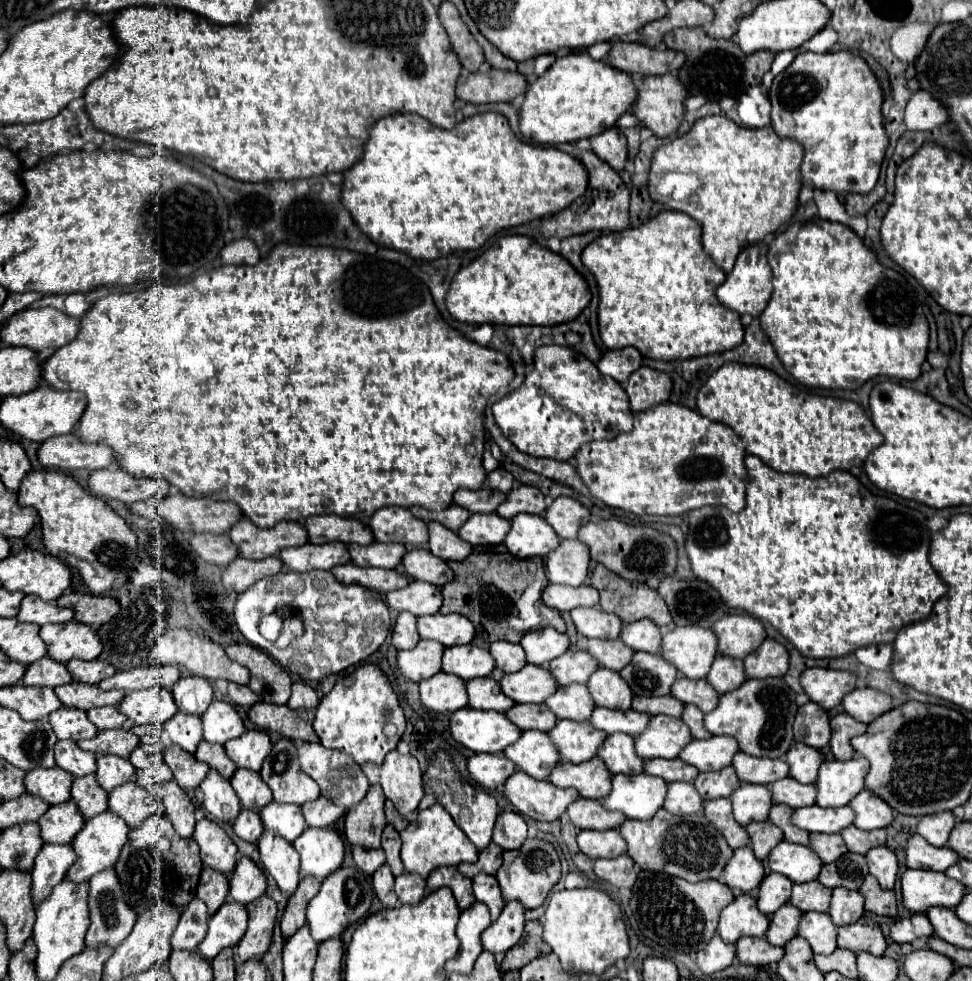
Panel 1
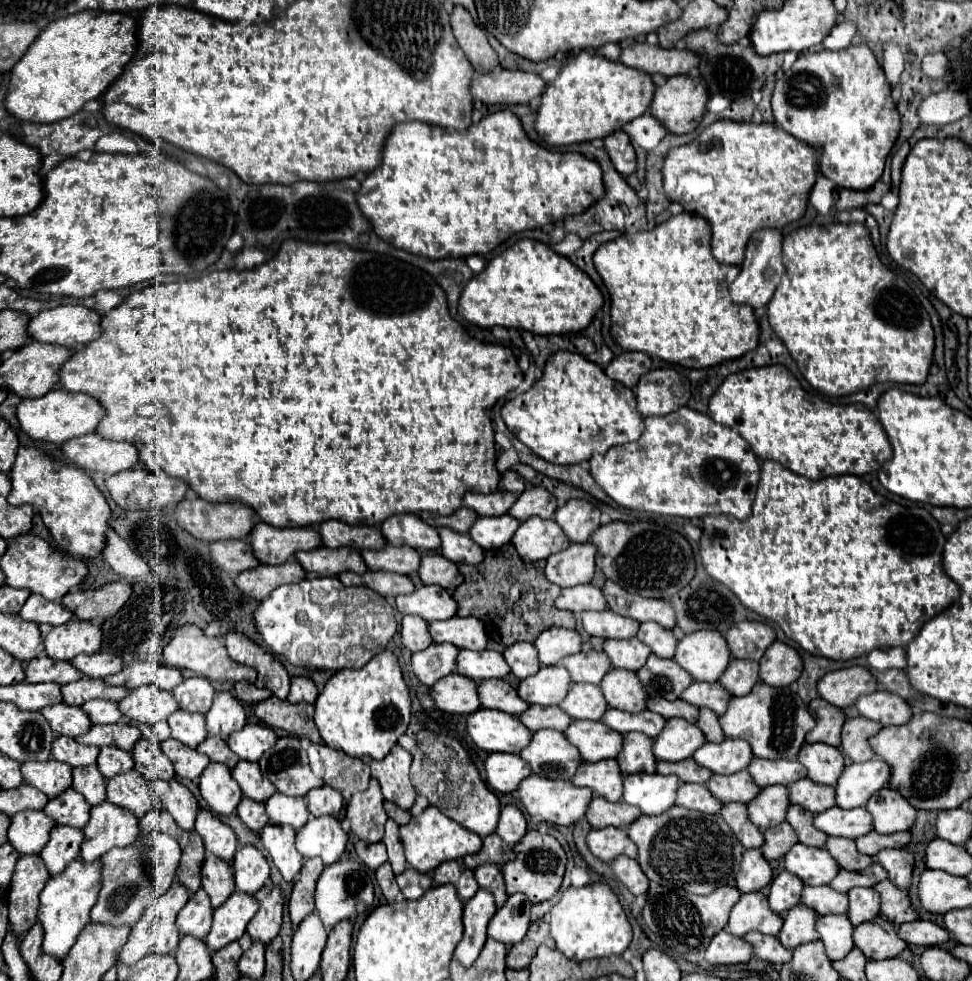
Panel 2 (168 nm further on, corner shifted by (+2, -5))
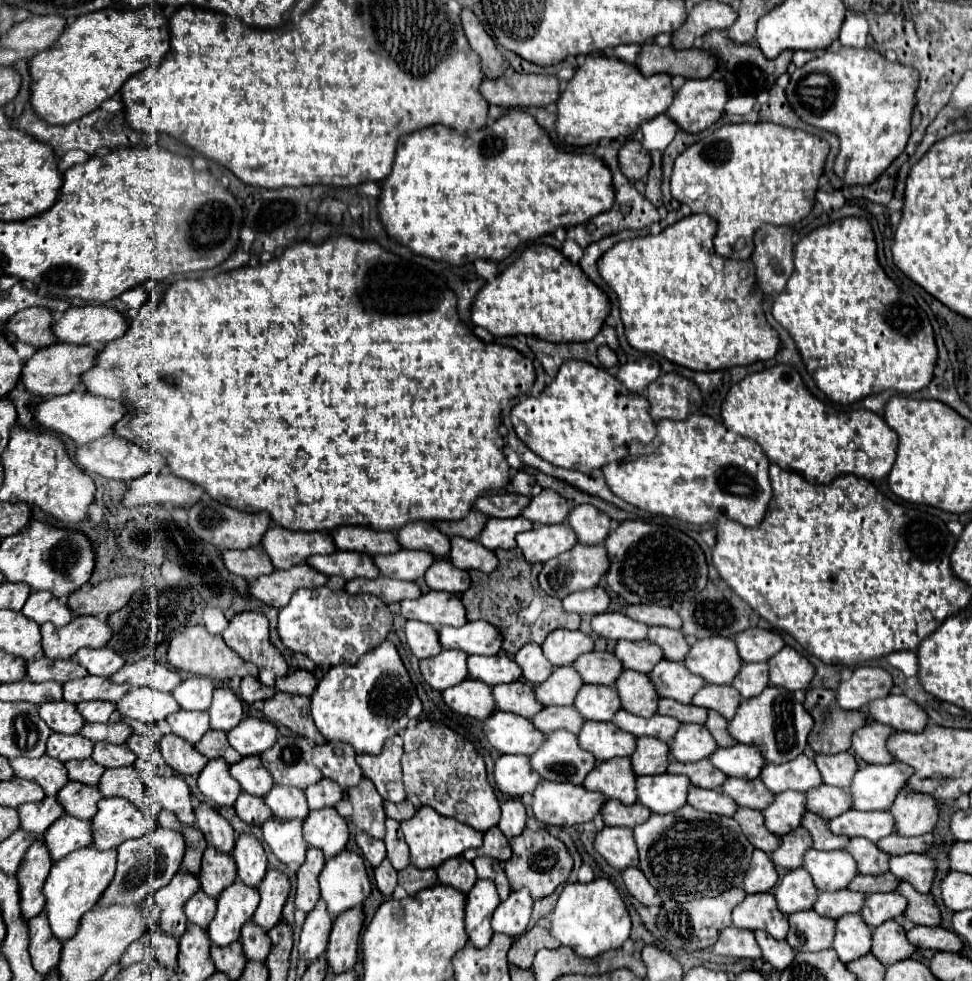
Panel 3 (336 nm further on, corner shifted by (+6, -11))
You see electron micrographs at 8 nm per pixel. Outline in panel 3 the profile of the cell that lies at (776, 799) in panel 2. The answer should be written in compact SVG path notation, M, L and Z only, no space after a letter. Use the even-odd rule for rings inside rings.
M784 791L776 795L774 803L764 811L766 827L776 835L786 835L794 827L800 827L802 815L806 813L806 795L798 791Z

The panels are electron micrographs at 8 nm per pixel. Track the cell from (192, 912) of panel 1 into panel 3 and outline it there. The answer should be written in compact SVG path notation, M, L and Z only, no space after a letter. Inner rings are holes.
M198 889L198 893L186 903L184 911L186 911L188 923L194 923L202 929L208 929L210 921L216 915L216 899L206 895L202 889Z

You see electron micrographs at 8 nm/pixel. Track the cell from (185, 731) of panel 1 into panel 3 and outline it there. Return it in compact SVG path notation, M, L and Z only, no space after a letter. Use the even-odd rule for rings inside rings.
M180 709L178 713L168 717L168 725L172 727L174 735L196 745L202 739L202 735L210 729L210 717L206 711L184 711L184 709Z

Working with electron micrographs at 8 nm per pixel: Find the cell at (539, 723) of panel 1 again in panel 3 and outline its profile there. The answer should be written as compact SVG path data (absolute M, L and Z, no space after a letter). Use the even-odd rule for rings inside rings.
M544 707L538 715L532 717L532 723L542 731L542 733L552 733L558 729L568 729L572 733L578 733L582 729L582 715L574 711L572 707Z

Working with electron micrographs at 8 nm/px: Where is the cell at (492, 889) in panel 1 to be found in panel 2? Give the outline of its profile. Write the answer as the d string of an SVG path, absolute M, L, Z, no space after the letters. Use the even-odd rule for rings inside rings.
M480 865L476 871L476 881L482 889L488 889L494 899L496 899L496 909L500 909L504 903L506 903L506 891L504 891L504 879L502 879L502 873L496 865Z

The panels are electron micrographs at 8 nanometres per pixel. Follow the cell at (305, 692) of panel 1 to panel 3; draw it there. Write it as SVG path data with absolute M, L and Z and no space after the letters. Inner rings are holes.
M296 669L290 675L278 677L276 679L276 689L278 691L286 691L286 693L294 693L294 695L312 695L312 691L316 689L316 679L310 671L306 669Z

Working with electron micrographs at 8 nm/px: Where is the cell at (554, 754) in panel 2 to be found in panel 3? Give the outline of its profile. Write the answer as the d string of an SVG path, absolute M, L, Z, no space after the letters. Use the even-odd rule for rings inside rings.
M562 729L550 733L546 743L530 757L532 769L538 771L542 779L574 785L582 785L596 763L594 755L580 747L578 735Z

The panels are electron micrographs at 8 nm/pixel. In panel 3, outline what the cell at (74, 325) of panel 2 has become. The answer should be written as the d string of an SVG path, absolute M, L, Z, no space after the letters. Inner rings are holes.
M86 305L68 309L52 329L58 341L100 345L122 337L128 329L128 319L106 305Z

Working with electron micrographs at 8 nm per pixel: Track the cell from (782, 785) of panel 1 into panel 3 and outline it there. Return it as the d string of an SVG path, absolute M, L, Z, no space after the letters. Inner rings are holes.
M820 785L816 789L810 789L808 793L808 811L824 811L824 813L830 813L830 815L824 815L826 819L832 819L832 817L838 817L842 815L844 811L850 809L850 791L846 789L840 789L840 787L830 787L830 785Z

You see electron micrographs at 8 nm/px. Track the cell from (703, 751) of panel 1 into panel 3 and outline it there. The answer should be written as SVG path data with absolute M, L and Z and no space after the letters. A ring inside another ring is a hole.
M734 745L730 749L716 749L714 755L708 757L714 767L724 771L728 777L756 779L766 765L758 747L754 745Z

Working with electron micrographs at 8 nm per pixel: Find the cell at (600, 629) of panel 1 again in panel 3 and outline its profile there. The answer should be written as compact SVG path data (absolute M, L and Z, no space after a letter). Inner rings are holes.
M600 613L592 619L594 633L606 639L618 641L620 639L641 641L647 638L648 625L634 621L622 613Z

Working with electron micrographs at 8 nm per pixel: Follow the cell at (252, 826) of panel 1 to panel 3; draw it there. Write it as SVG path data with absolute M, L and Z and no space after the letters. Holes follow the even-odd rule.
M240 793L234 803L234 809L238 817L250 825L264 825L264 821L272 817L272 811L270 807L266 807L264 797L256 797L256 795Z

